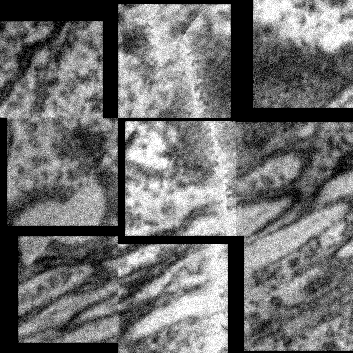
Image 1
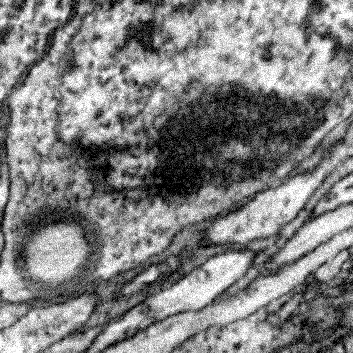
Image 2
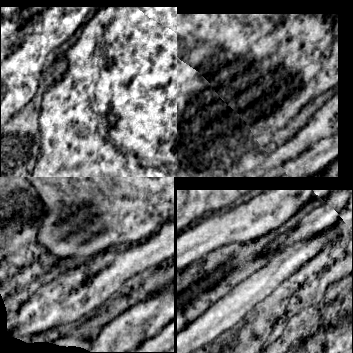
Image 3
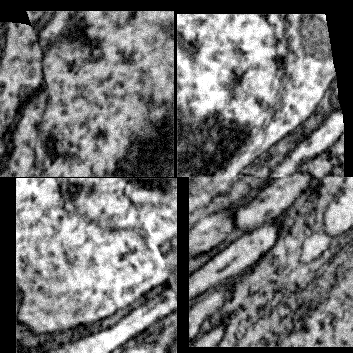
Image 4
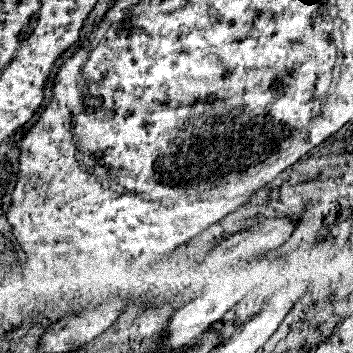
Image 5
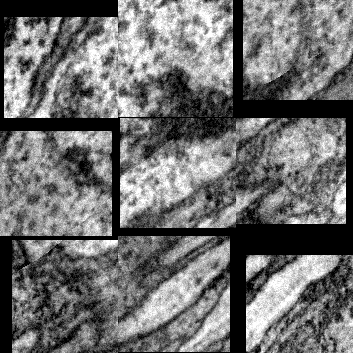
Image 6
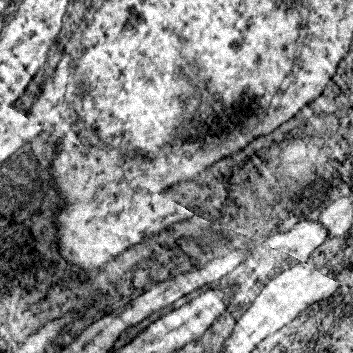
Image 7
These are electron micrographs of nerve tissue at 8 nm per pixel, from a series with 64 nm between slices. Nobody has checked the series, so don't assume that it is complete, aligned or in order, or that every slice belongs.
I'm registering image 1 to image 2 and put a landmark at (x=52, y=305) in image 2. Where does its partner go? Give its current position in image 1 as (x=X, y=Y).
(x=71, y=259)

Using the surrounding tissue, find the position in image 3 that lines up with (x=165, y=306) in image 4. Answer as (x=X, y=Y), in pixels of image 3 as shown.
(x=196, y=246)

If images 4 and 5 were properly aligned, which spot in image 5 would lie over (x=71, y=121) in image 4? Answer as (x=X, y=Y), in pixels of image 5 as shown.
(x=115, y=108)

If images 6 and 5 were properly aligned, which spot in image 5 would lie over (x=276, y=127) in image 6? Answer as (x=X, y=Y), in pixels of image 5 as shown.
(x=277, y=179)

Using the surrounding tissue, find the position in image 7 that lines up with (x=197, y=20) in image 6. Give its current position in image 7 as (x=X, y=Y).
(x=215, y=12)

